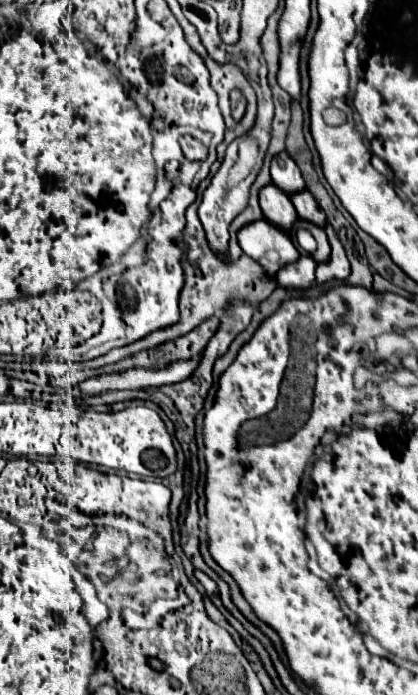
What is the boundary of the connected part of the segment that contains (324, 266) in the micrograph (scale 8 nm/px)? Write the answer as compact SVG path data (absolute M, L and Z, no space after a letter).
M332 224L324 226L330 246L332 246L332 254L328 258L328 262L320 262L316 268L316 280L318 282L326 282L326 280L346 280L350 274L350 262L346 258L346 252L342 248L342 242L336 238L336 230L332 228Z

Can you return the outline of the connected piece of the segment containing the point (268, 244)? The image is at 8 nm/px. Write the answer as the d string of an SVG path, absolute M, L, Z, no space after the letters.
M268 220L244 226L244 230L238 234L238 242L240 248L256 262L260 262L270 276L288 262L296 262L300 258L290 236L284 234L284 230L278 226L272 226Z

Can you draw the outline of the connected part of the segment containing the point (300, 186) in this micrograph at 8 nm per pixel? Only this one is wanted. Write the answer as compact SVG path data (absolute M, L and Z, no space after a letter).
M280 152L280 154L276 154L276 158L272 158L270 174L272 174L272 182L286 194L304 190L304 180L302 180L300 168L296 166L296 162L290 158L288 152Z

